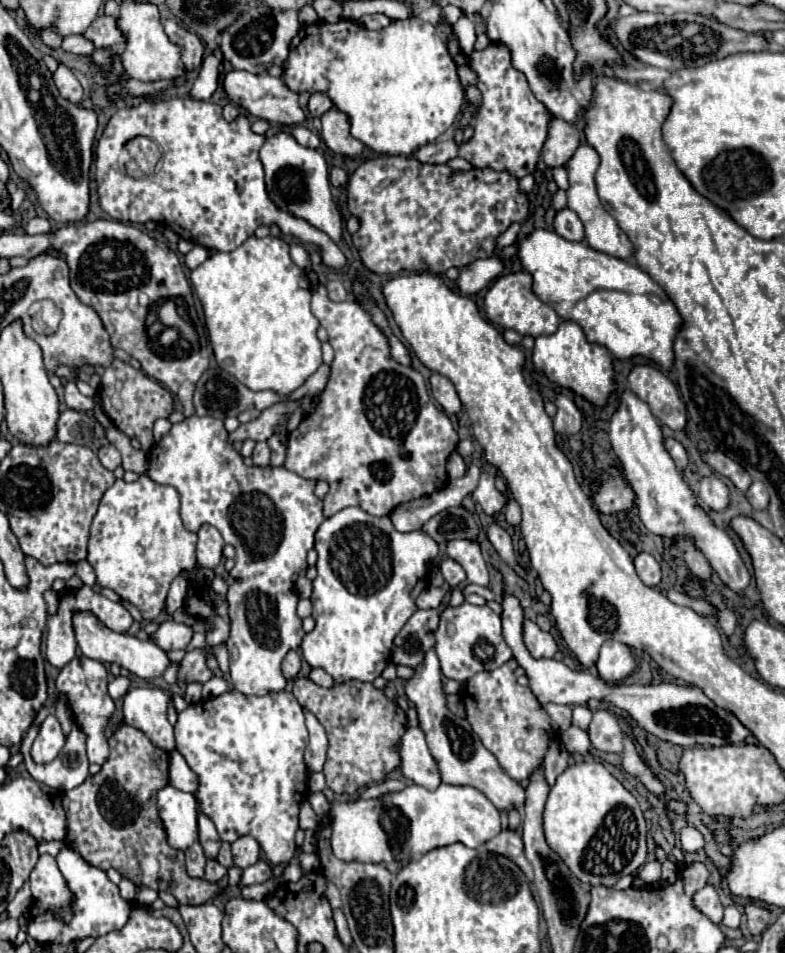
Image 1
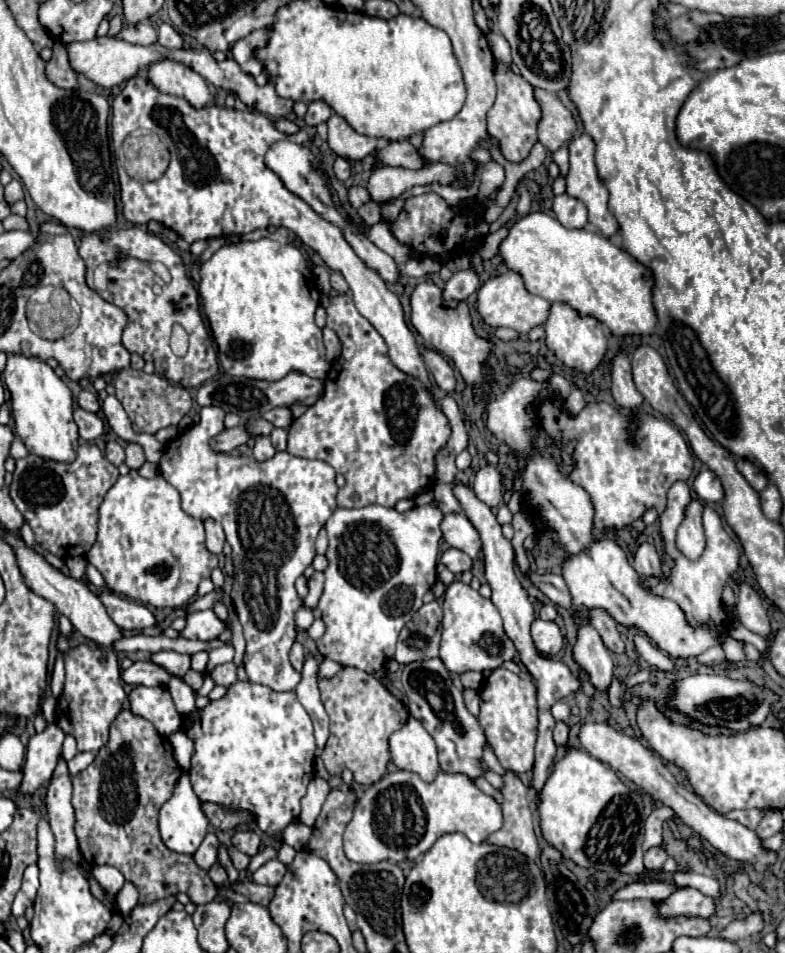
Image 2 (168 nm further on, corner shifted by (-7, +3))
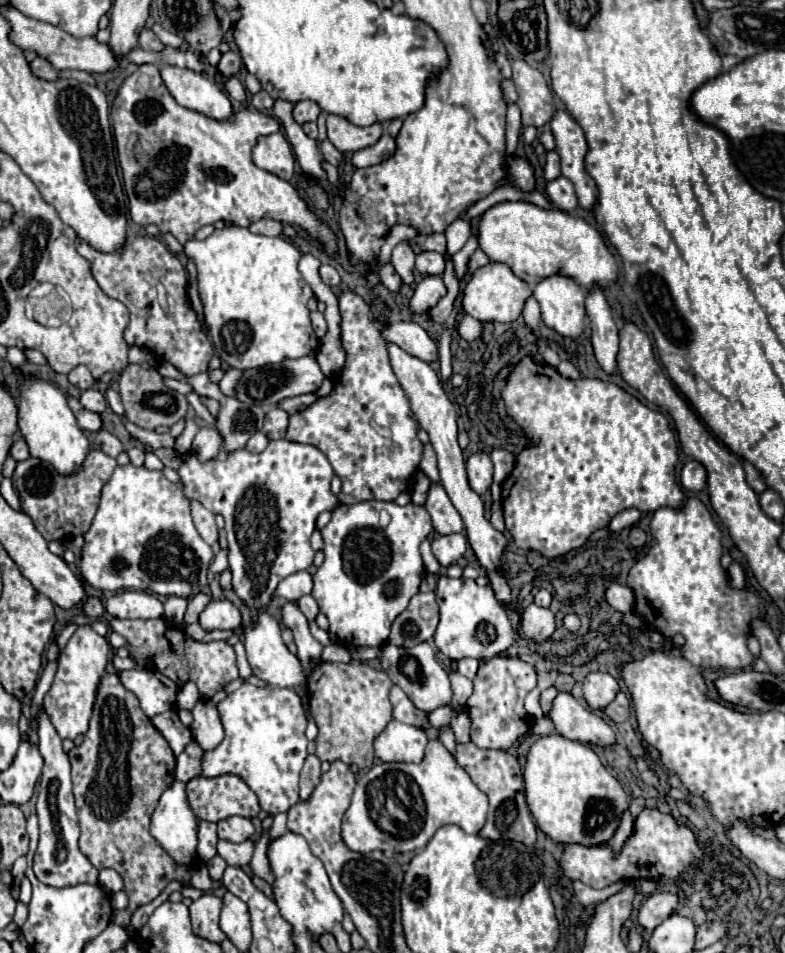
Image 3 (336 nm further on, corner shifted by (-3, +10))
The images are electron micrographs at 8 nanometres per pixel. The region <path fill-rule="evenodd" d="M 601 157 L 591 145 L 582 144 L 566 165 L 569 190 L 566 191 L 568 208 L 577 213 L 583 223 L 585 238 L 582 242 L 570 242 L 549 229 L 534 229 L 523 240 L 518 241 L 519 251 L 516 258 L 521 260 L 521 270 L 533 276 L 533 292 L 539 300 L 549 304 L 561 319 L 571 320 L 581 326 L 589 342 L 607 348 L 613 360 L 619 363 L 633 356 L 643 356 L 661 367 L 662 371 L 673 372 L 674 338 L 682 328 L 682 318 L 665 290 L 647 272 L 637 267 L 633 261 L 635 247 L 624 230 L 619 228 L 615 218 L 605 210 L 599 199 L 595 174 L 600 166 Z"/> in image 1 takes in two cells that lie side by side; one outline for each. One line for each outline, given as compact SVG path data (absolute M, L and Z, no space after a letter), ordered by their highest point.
M582 144L577 147L575 154L569 159L566 165L569 179L569 190L566 191L568 208L577 213L583 223L585 238L584 242L591 246L593 250L610 254L621 260L633 260L635 247L627 237L624 230L619 228L615 218L605 210L599 199L595 174L600 166L601 157L591 145Z
M534 229L523 240L518 241L516 258L521 260L521 270L533 276L533 292L539 300L549 304L561 319L571 320L581 326L589 342L607 348L613 360L619 363L633 356L643 356L661 367L662 371L673 372L674 338L682 328L682 318L665 290L647 272L637 267L633 260L621 260L610 254L593 250L586 242L570 242L549 229Z

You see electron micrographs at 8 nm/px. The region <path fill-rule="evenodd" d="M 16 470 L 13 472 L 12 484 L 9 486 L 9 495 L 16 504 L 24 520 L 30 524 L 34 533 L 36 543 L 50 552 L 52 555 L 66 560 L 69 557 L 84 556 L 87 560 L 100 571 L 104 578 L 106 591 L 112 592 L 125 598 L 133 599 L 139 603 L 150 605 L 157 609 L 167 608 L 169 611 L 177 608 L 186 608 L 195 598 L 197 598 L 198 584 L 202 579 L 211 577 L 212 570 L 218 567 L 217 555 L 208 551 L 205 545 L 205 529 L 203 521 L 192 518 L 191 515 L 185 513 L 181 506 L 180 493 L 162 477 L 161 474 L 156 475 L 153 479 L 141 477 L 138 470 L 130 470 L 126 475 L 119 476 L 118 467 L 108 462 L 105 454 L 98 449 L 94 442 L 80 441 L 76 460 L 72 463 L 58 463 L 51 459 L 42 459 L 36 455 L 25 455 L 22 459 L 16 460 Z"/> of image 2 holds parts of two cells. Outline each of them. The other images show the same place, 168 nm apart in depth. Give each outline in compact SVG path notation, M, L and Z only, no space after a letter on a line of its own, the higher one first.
M80 441L76 460L72 463L58 463L29 454L22 459L17 459L15 467L12 484L9 486L9 495L22 513L24 520L30 524L36 543L42 549L63 560L69 557L86 556L96 542L99 507L108 489L118 480L118 467L108 462L105 454L94 442L83 441Z
M134 469L118 476L116 483L106 492L99 507L96 542L84 557L100 571L106 581L106 591L169 611L186 608L193 602L197 598L200 581L211 577L212 570L219 565L217 555L208 551L205 545L203 521L184 512L180 493L161 474L148 479Z

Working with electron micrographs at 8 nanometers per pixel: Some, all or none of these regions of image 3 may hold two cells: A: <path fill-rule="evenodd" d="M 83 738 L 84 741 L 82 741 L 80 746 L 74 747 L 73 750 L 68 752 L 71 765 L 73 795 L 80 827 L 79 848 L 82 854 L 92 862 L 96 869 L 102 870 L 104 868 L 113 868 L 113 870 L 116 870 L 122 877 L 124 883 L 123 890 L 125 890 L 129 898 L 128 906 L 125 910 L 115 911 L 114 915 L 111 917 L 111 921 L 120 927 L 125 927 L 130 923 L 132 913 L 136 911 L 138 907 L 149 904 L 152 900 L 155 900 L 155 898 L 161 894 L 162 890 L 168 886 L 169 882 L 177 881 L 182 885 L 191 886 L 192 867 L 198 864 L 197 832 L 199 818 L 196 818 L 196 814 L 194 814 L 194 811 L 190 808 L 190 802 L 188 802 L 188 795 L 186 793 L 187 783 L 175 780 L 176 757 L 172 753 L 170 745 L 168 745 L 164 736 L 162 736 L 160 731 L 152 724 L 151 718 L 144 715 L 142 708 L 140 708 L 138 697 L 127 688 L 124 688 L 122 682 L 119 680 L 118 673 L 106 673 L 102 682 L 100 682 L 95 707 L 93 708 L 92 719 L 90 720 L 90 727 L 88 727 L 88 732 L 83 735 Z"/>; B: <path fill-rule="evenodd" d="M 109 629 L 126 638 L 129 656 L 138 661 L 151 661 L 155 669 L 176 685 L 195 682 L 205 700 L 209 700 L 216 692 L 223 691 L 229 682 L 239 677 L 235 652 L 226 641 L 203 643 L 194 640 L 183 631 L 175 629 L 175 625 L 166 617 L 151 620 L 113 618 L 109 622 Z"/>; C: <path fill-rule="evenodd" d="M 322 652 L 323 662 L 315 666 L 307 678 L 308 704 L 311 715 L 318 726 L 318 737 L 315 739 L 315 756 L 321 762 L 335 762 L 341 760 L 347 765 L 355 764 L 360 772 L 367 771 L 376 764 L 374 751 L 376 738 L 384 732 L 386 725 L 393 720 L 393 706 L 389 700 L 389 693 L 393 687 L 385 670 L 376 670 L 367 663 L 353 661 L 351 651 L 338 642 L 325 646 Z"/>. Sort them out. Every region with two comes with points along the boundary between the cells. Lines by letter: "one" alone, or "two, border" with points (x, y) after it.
A: two, border (174, 779), (159, 796), (150, 817), (149, 833), (177, 863), (185, 864), (191, 868)
B: one
C: two, border (323, 661), (341, 661), (343, 663), (353, 661)

